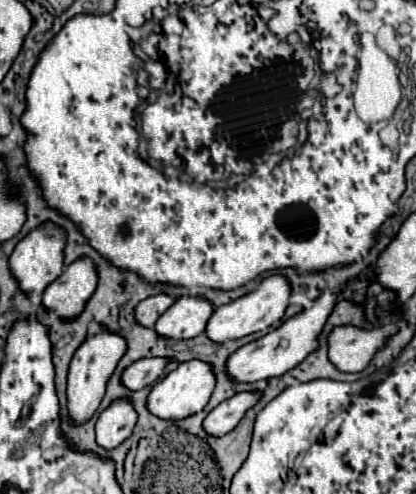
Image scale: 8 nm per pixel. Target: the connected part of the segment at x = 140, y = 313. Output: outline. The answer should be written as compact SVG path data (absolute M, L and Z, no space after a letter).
M159 293L159 295L151 295L147 299L143 299L137 307L135 307L135 317L141 325L153 327L155 321L175 303L175 297L167 295L167 293Z

